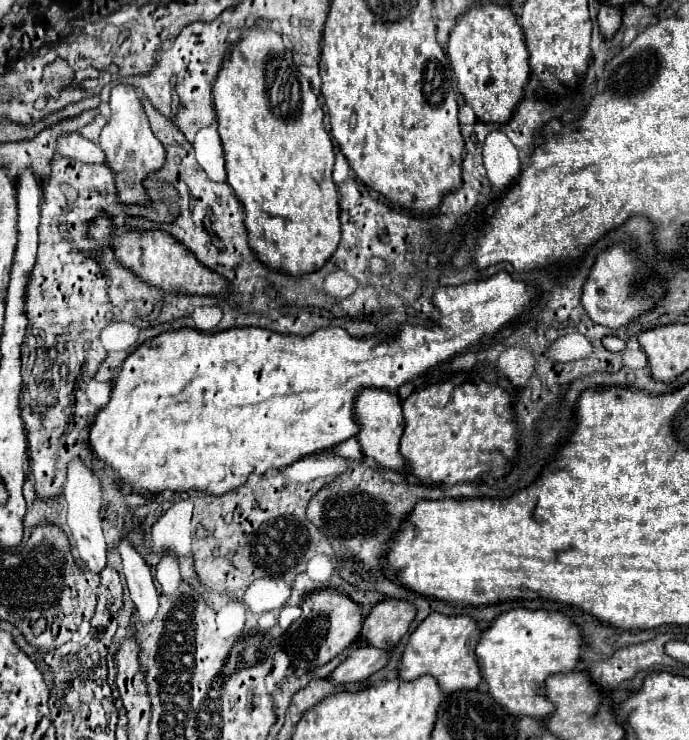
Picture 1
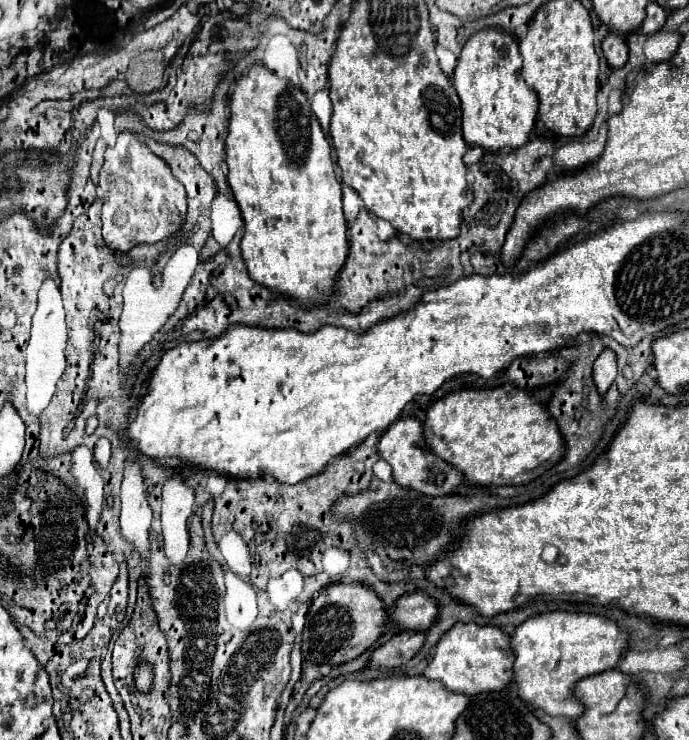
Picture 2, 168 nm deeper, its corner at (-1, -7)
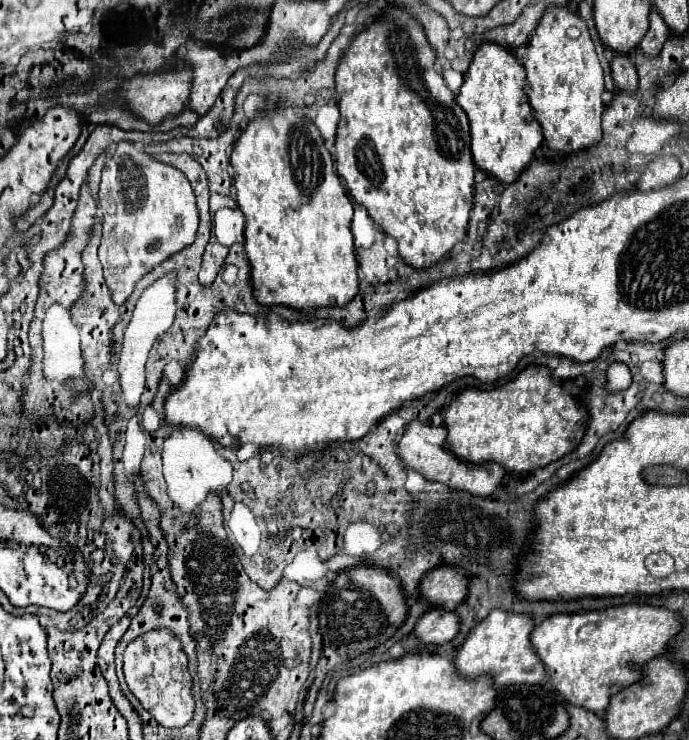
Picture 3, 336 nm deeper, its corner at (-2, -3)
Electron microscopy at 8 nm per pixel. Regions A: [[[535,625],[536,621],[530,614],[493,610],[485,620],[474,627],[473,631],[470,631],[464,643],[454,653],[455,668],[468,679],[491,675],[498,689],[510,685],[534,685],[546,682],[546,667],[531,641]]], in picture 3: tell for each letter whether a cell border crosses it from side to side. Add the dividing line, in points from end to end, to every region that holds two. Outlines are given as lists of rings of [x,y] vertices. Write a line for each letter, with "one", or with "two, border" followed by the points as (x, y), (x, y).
A: one

